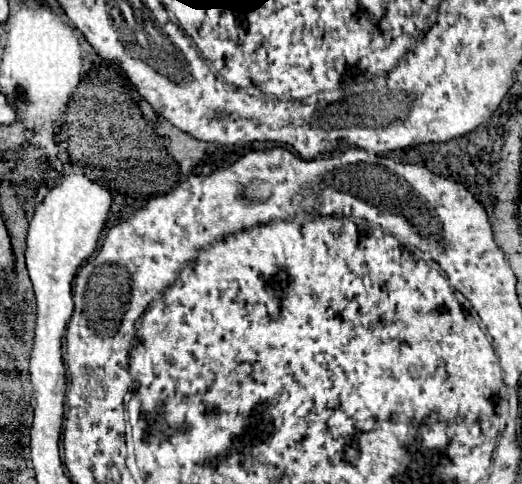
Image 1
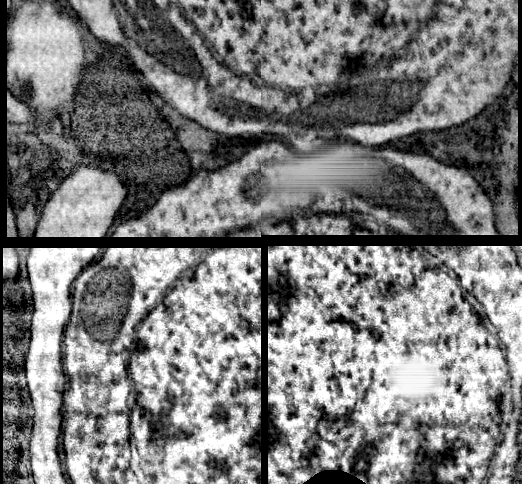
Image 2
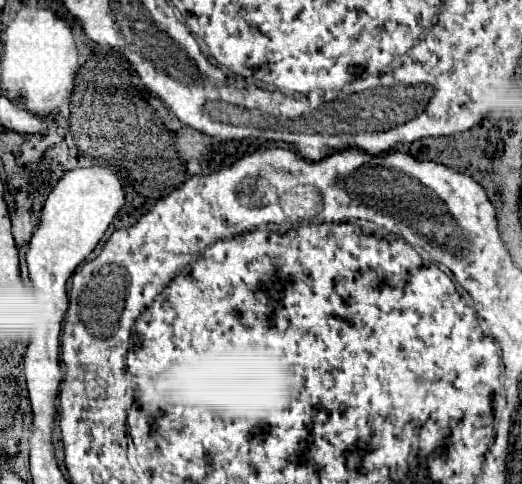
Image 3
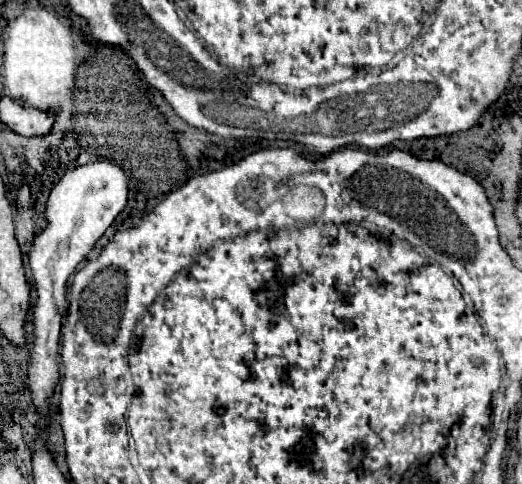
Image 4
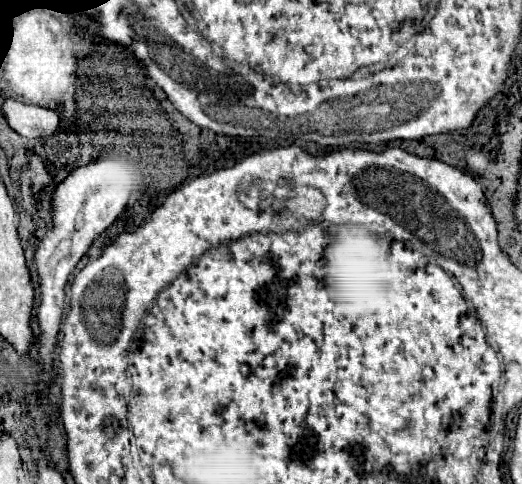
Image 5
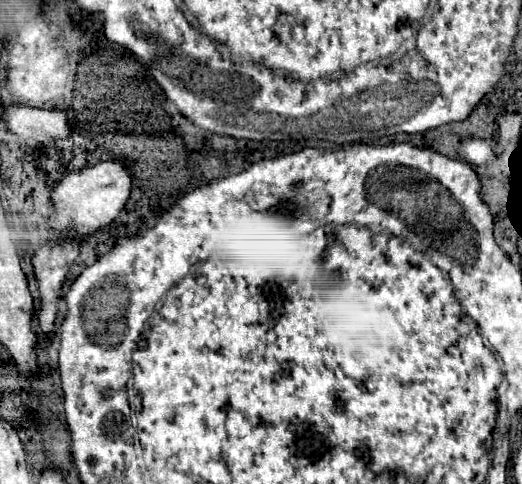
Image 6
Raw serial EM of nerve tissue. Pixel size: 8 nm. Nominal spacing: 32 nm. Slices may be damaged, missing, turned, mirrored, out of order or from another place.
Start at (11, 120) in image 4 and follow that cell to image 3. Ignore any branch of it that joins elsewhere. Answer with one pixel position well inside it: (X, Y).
(26, 122)

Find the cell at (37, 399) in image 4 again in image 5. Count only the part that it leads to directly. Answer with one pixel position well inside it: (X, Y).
(91, 199)

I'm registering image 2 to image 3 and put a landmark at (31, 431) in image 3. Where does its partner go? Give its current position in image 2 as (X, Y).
(34, 436)

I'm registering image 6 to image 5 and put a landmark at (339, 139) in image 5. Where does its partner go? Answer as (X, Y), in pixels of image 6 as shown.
(349, 139)

